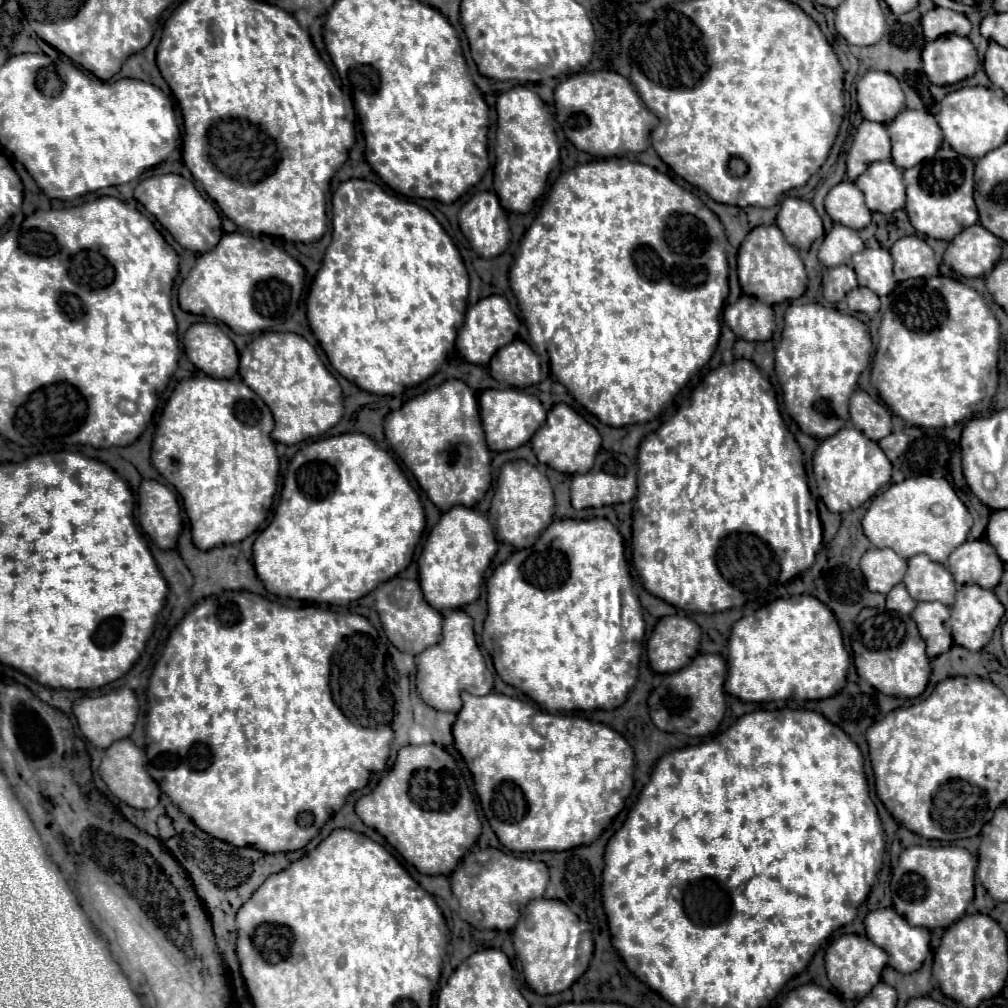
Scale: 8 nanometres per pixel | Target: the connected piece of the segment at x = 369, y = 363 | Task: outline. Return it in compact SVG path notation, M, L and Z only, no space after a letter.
M348 180L338 186L332 198L332 212L334 212L334 232L332 232L332 244L326 250L326 256L322 260L322 268L318 270L310 294L308 294L308 322L318 338L318 342L326 356L328 362L334 366L338 374L342 374L346 380L354 382L360 390L366 390L370 394L380 394L380 396L394 396L402 394L404 386L416 386L430 378L440 366L447 361L449 355L453 353L456 332L460 324L464 324L464 312L466 312L466 300L468 300L468 272L464 268L464 262L460 258L460 252L456 250L454 242L450 236L442 230L438 220L422 206L402 200L394 194L384 192L376 182L368 180Z

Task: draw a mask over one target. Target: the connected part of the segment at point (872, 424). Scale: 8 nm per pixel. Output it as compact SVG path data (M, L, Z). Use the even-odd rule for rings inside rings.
M856 390L850 400L852 424L864 432L870 440L882 440L892 432L890 412L876 400L872 400L864 390Z

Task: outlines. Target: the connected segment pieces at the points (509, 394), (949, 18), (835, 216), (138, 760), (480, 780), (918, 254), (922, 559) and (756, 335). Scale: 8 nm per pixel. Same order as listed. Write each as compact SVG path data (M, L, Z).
M504 388L504 390L484 390L478 396L480 404L480 420L484 428L484 438L490 450L494 452L504 452L504 450L514 450L526 444L532 434L544 424L546 420L546 410L542 402L536 396L516 388Z
M934 8L922 16L922 30L926 40L936 40L942 34L970 34L970 20L964 14L952 12L948 8Z
M850 180L836 184L828 192L828 196L824 198L824 208L836 224L848 226L852 230L860 230L870 224L872 212L866 208L862 192Z
M124 738L124 740L118 740L116 744L112 744L112 748L108 748L104 752L104 758L102 758L102 764L100 764L100 776L106 782L108 790L116 798L126 802L128 806L140 808L140 810L154 808L158 804L158 798L160 798L160 788L150 778L150 774L146 772L144 760L146 760L144 750L140 750L130 738Z
M464 692L462 702L464 702L464 706L458 712L458 718L456 718L454 726L452 726L454 744L456 744L458 752L462 754L466 766L470 768L472 776L474 776L474 788L476 788L482 810L484 810L486 818L488 818L492 830L496 832L500 844L506 846L508 850L512 850L512 852L564 852L564 850L572 850L576 846L592 844L625 808L625 803L635 783L635 755L633 749L630 748L630 744L616 730L612 730L610 726L582 717L575 717L571 714L551 714L532 706L532 704L528 704L528 702L522 702L518 698L510 698L510 696L504 696L504 694L498 694L498 692L490 692L486 696L472 696L472 694Z
M904 236L896 240L890 248L890 254L894 258L894 278L898 282L908 278L938 276L934 250L918 236Z
M918 554L908 560L904 584L914 600L938 600L946 606L954 604L956 588L950 570L930 560L926 554Z
M746 294L740 296L736 304L726 306L724 322L738 338L748 342L770 340L776 326L772 308Z

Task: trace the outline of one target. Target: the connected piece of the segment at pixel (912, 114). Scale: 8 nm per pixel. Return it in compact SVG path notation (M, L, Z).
M902 110L888 126L892 138L892 162L898 168L912 168L932 158L942 144L942 128L926 110Z

